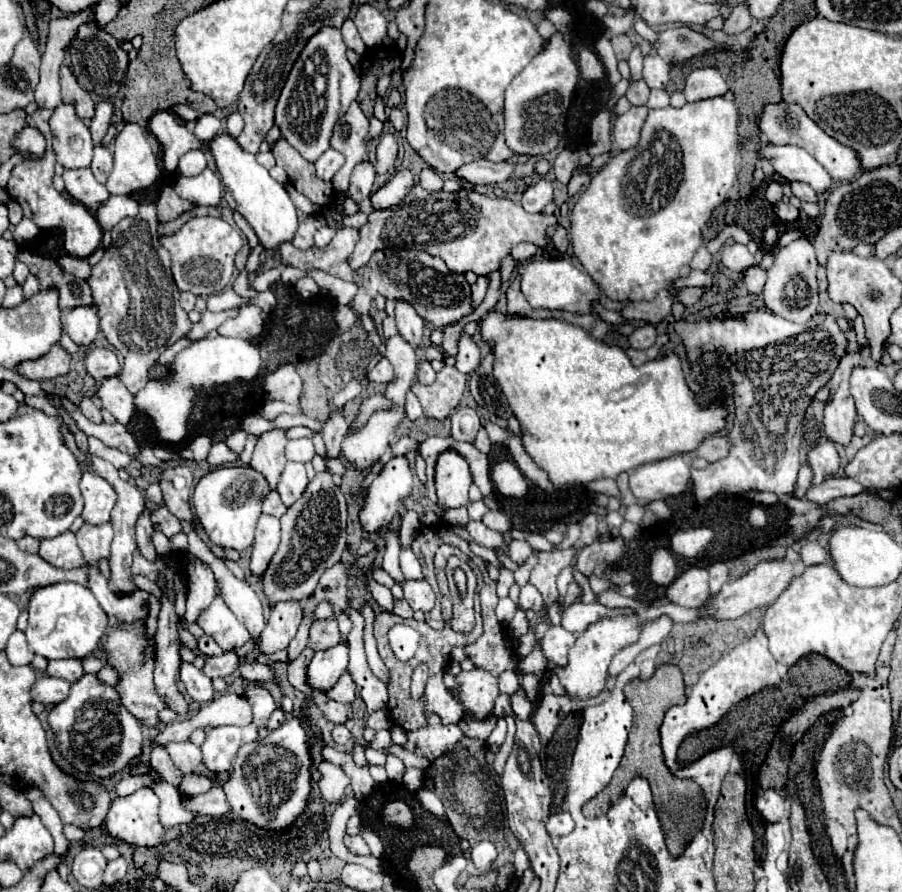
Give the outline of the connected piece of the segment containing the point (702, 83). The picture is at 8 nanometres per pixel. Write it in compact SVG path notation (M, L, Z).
M699 68L687 76L687 84L683 92L687 96L687 102L693 102L703 98L723 96L727 90L729 90L727 82L715 68Z

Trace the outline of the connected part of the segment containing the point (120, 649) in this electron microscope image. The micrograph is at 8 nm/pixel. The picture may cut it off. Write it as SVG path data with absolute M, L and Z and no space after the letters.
M135 620L133 624L117 622L109 636L107 642L103 644L107 666L111 666L117 676L119 684L115 686L121 698L121 704L139 720L139 724L153 728L159 724L159 710L165 708L165 698L157 694L155 682L153 682L153 670L155 670L155 642L149 644L147 636L147 626L145 620Z

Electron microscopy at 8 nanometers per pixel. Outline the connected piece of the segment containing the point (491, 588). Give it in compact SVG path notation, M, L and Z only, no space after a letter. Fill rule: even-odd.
M485 582L481 588L481 608L483 608L483 628L485 632L477 638L477 642L465 646L465 652L469 660L493 676L499 676L499 662L509 654L505 648L505 628L495 618L495 606L497 606L497 594L495 594L495 582Z

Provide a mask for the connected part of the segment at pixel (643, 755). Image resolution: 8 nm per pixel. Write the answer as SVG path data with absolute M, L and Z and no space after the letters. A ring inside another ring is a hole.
M661 664L651 678L631 680L625 686L625 696L633 704L633 710L635 710L633 730L629 732L629 742L627 742L627 748L625 748L625 754L623 754L623 760L621 760L617 772L613 774L611 782L593 798L593 802L597 804L597 808L601 812L607 812L611 808L611 804L615 804L615 800L625 792L627 784L635 776L647 778L653 788L653 802L655 802L655 808L657 808L657 814L659 814L659 820L661 820L661 826L663 826L663 832L667 838L667 848L673 856L679 856L683 852L683 848L693 840L693 834L697 834L701 830L703 818L705 818L705 796L703 796L701 786L689 778L685 778L685 780L675 778L671 774L671 770L667 768L665 756L661 750L659 728L663 724L665 712L671 706L683 704L687 700L683 672L675 664Z

